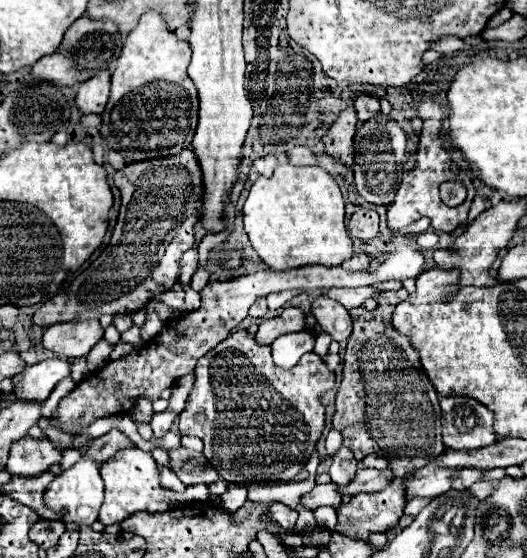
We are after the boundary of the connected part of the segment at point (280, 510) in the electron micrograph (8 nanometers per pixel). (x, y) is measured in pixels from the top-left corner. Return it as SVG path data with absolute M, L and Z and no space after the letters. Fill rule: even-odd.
M275 501L271 504L270 513L274 520L285 529L293 530L297 521L297 512Z

